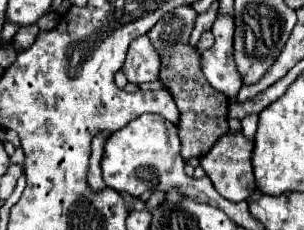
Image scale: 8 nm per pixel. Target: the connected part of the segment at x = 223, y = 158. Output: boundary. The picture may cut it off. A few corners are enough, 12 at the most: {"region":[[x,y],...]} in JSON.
{"region":[[240,130],[218,138],[200,166],[220,196],[256,190],[252,142]]}

